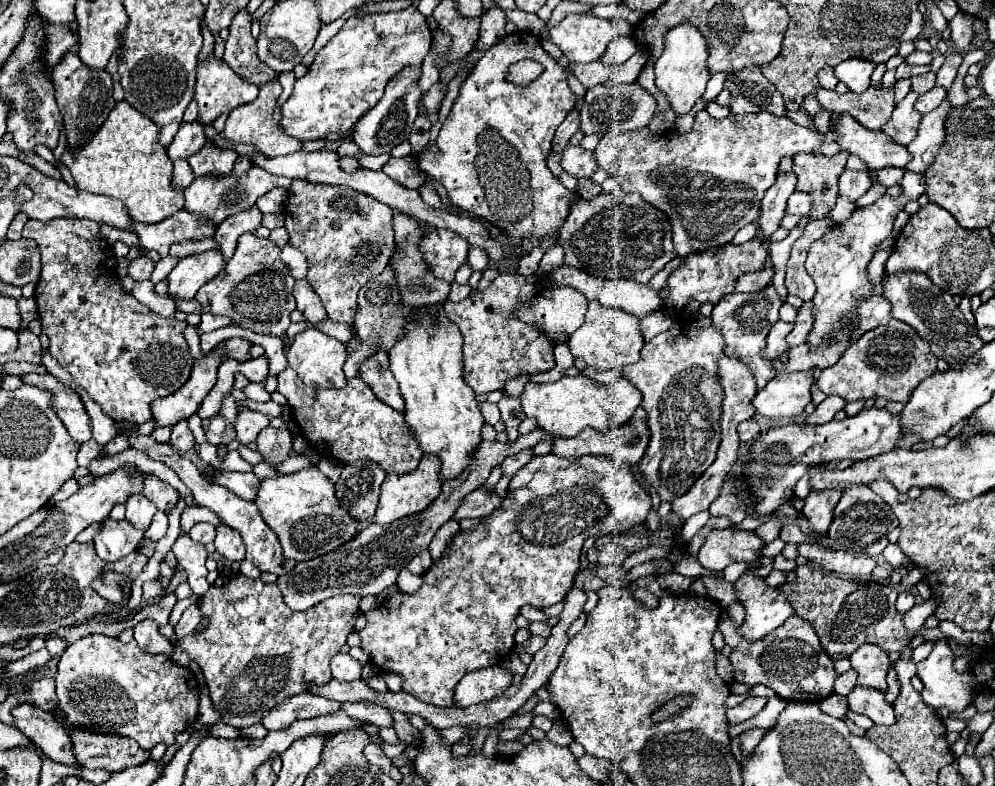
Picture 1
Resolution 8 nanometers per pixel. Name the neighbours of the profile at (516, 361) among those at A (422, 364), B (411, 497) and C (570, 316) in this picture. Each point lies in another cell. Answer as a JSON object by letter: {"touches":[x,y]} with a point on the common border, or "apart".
{"A":{"touches":[461,350]},"B":"apart","C":{"touches":[533,323]}}

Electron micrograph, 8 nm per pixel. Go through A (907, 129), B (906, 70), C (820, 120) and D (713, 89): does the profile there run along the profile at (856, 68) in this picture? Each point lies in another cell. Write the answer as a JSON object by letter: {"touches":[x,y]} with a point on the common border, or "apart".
{"A":"apart","B":"apart","C":"apart","D":"apart"}

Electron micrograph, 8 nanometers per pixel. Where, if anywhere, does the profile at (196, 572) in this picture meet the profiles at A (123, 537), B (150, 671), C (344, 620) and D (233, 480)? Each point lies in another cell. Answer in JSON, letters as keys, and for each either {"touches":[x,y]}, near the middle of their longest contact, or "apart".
{"A":"apart","B":"apart","C":{"touches":[205,592]},"D":"apart"}

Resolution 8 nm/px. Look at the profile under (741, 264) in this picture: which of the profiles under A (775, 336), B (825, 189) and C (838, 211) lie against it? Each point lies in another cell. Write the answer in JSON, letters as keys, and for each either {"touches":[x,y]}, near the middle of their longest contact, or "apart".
{"A":"apart","B":"apart","C":"apart"}

